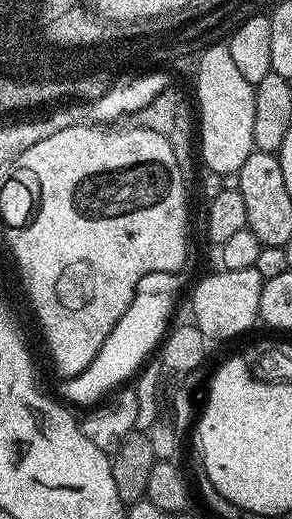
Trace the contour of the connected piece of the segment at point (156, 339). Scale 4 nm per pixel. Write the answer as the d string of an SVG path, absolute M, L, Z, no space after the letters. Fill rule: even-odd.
M152 272L139 279L137 293L131 306L124 312L123 318L115 325L114 331L92 360L90 367L79 375L62 378L58 396L69 405L71 403L87 409L102 402L109 391L114 392L123 381L130 379L146 364L147 358L160 346L171 325L169 321L175 307L175 297L181 289L180 276L177 273Z

